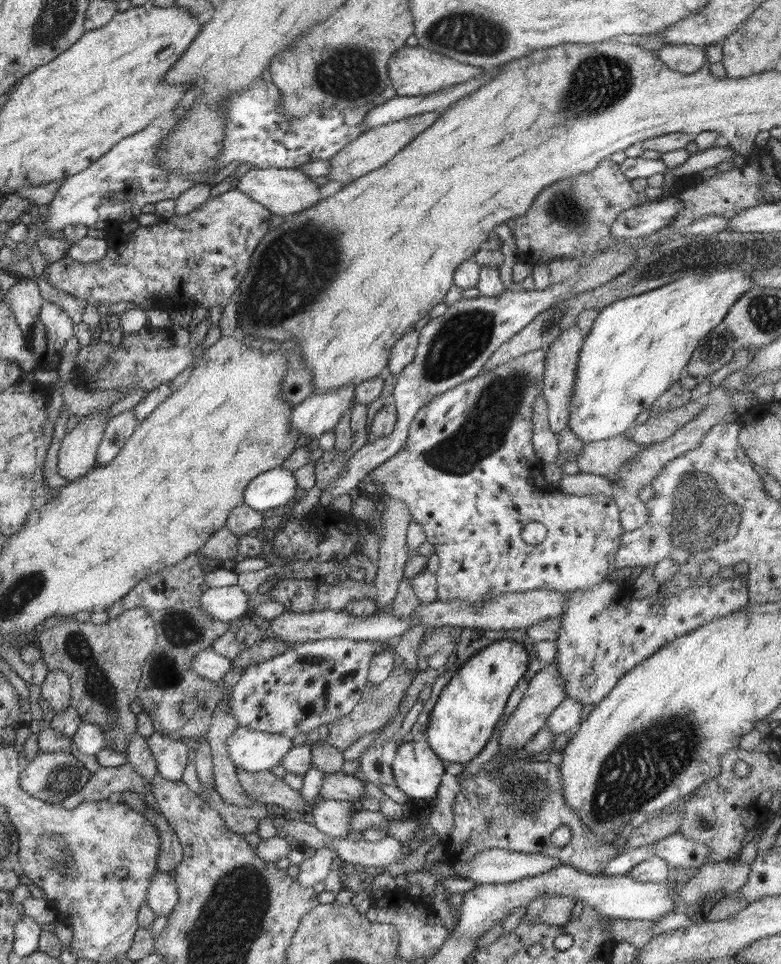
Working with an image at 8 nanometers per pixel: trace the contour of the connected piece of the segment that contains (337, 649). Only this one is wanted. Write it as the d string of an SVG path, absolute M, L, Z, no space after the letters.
M330 638L294 643L282 654L244 670L237 684L227 690L229 712L238 721L240 728L280 734L292 739L298 734L307 734L322 724L329 725L337 718L352 712L362 696L363 688L368 684L370 660L376 653L389 654L396 641L390 639L354 641L346 638Z

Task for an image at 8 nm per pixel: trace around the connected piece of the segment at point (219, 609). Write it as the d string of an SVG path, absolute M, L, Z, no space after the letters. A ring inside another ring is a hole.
M239 585L208 588L199 596L199 605L212 618L230 622L248 614L248 598Z

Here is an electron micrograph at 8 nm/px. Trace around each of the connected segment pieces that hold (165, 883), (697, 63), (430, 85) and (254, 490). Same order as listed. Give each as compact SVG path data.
M158 869L150 879L145 897L145 903L151 906L156 916L168 917L168 914L173 913L173 906L178 902L175 878L168 872Z
M694 44L664 45L655 53L670 70L685 75L698 72L707 60L705 48Z
M403 46L399 48L389 59L387 75L391 84L396 90L396 96L430 96L434 92L440 92L461 82L466 82L472 77L485 71L479 66L456 62L453 58L448 58L442 54L432 52L421 46Z
M278 467L264 471L247 484L244 503L263 513L286 504L298 487L292 470Z

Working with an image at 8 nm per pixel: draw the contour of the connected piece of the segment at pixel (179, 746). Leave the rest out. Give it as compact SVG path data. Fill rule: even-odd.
M154 732L147 737L147 745L156 759L159 774L171 782L182 781L188 763L187 741Z

